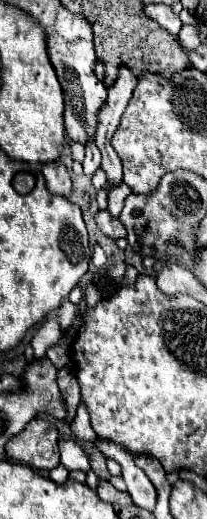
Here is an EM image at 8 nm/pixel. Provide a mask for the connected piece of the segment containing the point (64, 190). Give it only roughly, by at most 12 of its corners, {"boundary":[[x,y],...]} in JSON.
{"boundary":[[63,162],[43,166],[47,188],[55,196],[69,198],[71,176]]}

